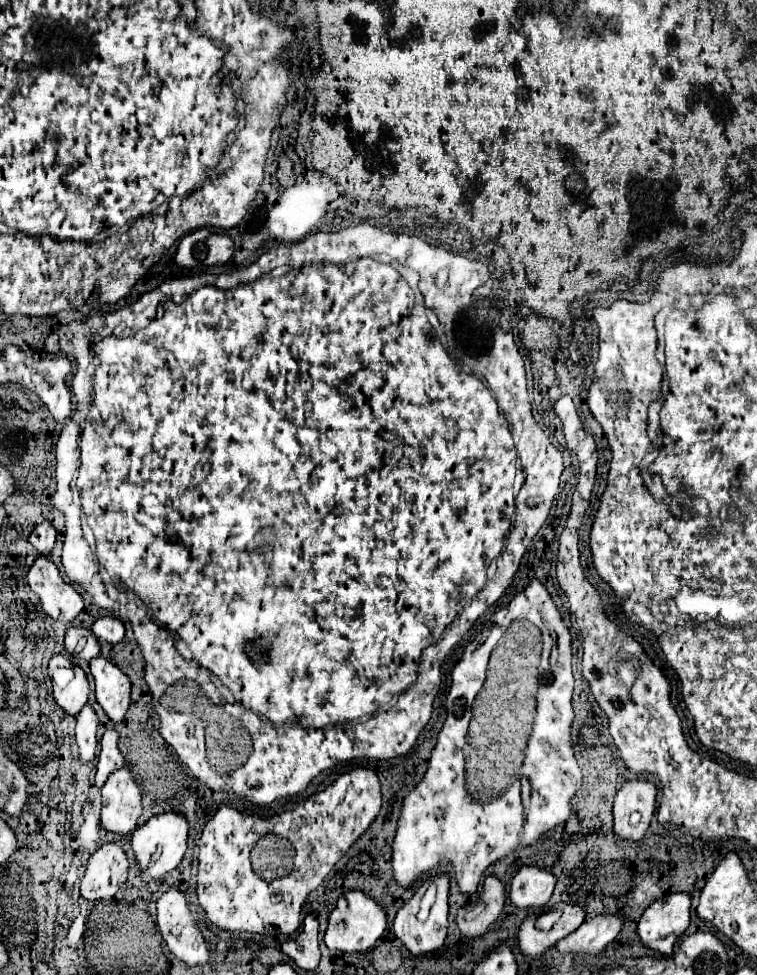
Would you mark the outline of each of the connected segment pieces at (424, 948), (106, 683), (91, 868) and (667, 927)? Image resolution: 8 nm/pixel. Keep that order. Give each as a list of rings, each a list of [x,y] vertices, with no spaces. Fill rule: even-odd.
[[[436,877],[438,897],[436,903],[430,909],[430,915],[426,921],[418,921],[416,915],[420,911],[420,899],[426,891],[426,885],[422,885],[414,897],[402,905],[394,919],[394,933],[402,941],[402,945],[412,955],[424,955],[430,951],[436,951],[444,945],[446,939],[446,927],[448,927],[448,877]]]
[[[96,657],[96,661],[90,661],[90,671],[94,677],[94,693],[98,705],[104,709],[112,723],[122,723],[130,705],[128,677],[104,657]]]
[[[102,845],[86,865],[86,873],[80,881],[80,895],[84,899],[110,899],[126,883],[128,859],[120,845]]]
[[[672,893],[656,899],[640,917],[638,937],[644,947],[660,955],[670,955],[676,939],[690,925],[690,895]]]

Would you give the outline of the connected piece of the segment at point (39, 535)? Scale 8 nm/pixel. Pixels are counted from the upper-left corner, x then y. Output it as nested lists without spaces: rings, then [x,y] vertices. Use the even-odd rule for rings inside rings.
[[[48,521],[38,523],[38,525],[34,527],[34,531],[30,533],[28,541],[32,543],[32,547],[34,547],[38,553],[48,553],[48,551],[52,551],[54,541],[56,541],[56,529],[54,529],[52,523],[48,523]]]

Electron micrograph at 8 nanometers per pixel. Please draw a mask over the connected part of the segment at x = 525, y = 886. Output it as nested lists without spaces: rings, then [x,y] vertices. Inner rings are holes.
[[[522,867],[510,883],[510,901],[518,909],[542,909],[554,891],[554,875],[538,867]]]

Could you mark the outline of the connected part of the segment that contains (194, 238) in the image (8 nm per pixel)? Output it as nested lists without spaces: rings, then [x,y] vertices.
[[[198,229],[182,237],[174,261],[180,267],[210,267],[216,263],[226,263],[234,253],[234,243],[228,235],[212,233],[208,229]]]

